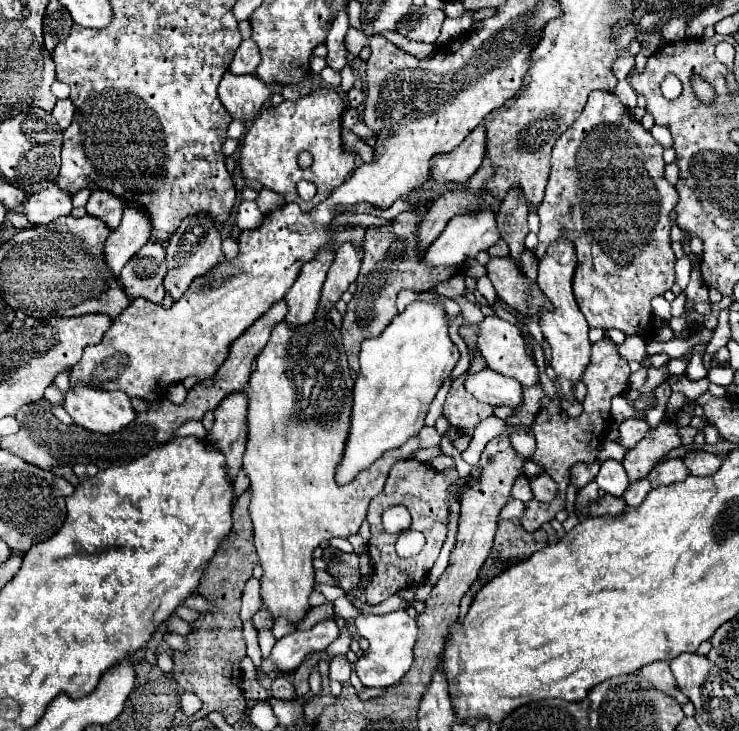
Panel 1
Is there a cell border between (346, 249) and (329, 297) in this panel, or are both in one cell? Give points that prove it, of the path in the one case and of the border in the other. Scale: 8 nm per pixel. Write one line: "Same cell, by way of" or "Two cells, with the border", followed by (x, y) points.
Same cell, by way of (337, 272)

